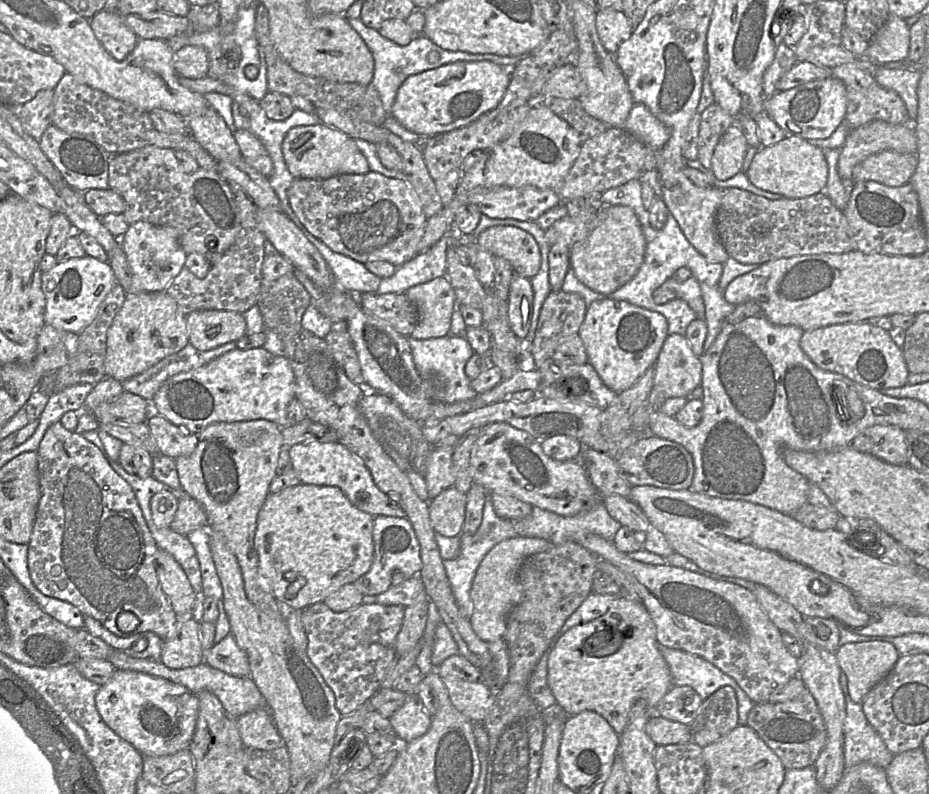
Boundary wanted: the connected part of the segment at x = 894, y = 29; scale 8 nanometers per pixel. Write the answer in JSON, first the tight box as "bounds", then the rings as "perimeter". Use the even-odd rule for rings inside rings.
{"bounds":[866,14,910,65],"perimeter":[[[890,14],[869,42],[866,56],[878,65],[904,62],[908,56],[909,44],[910,28],[906,20]]]}

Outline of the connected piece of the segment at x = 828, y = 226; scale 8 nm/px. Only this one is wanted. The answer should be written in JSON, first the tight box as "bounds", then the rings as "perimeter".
{"bounds":[715,188,857,265],"perimeter":[[[725,188],[715,228],[729,257],[743,264],[760,265],[779,258],[857,250],[844,213],[823,192],[805,198],[770,200],[739,188]]]}

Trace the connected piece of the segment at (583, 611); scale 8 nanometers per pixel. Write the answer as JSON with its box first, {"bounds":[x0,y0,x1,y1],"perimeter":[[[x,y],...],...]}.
{"bounds":[545,592,618,655],"perimeter":[[[591,592],[582,604],[565,621],[545,651],[550,655],[559,638],[572,627],[588,623],[604,615],[618,595],[600,595]]]}

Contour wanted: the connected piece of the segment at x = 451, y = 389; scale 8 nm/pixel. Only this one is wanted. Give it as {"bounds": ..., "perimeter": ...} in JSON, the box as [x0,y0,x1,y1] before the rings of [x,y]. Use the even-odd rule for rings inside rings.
{"bounds":[407,335,477,403],"perimeter":[[[446,335],[439,338],[430,339],[414,339],[407,337],[410,345],[412,357],[418,372],[427,379],[427,375],[436,374],[443,381],[443,389],[436,391],[432,387],[432,394],[436,395],[437,400],[442,400],[446,403],[459,401],[467,401],[474,398],[477,394],[470,386],[470,379],[467,378],[464,372],[465,365],[469,358],[474,354],[471,345],[464,337]]]}

